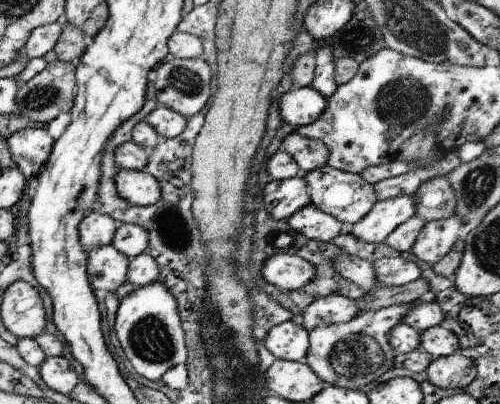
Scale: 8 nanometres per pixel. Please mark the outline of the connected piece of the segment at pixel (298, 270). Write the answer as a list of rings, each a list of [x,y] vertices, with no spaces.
[[[277,251],[268,255],[262,266],[263,278],[283,292],[298,289],[315,278],[315,267],[300,256]]]

